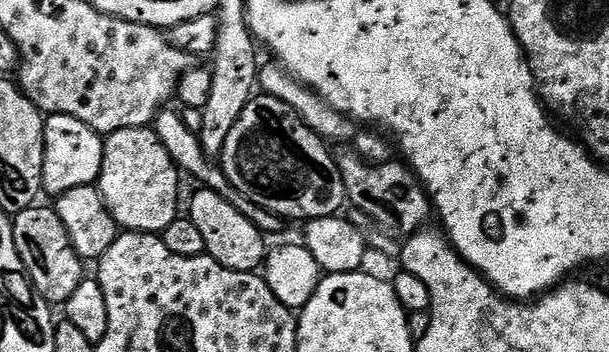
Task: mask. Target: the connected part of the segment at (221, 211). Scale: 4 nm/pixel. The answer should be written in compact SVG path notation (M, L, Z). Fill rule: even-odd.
M205 187L200 191L192 197L190 216L194 227L198 227L198 232L202 234L202 239L206 239L205 254L230 271L256 273L266 260L265 234L250 219L246 219L241 211L235 210L226 199L222 199L220 194Z

